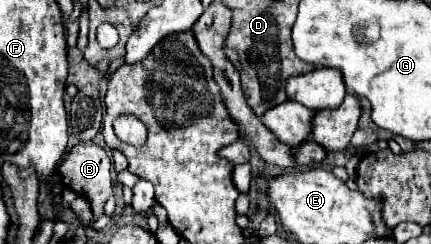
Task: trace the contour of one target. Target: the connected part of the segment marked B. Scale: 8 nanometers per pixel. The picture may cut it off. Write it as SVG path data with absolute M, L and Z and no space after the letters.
M79 142L69 148L57 166L61 182L91 202L93 214L103 214L103 204L113 196L112 161L103 148L91 142Z

